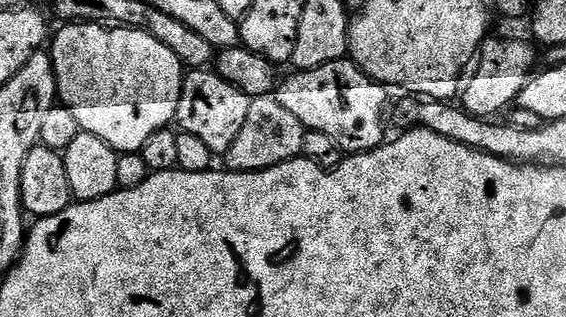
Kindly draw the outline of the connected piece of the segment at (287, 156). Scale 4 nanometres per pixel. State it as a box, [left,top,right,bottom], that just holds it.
[222,93,307,174]

